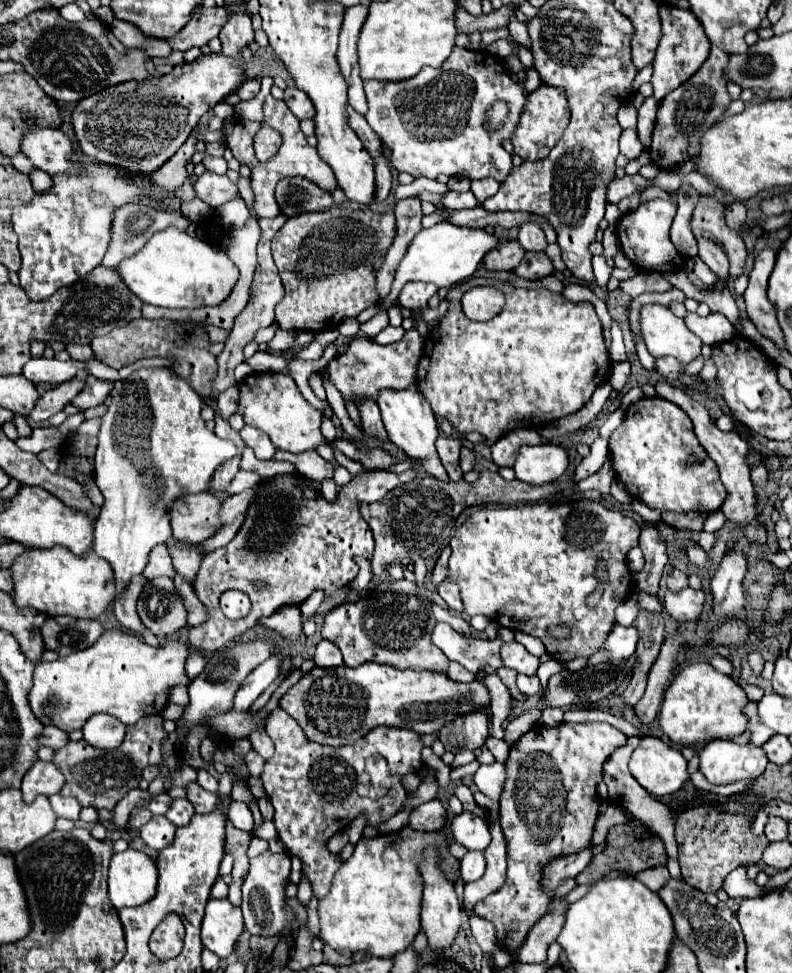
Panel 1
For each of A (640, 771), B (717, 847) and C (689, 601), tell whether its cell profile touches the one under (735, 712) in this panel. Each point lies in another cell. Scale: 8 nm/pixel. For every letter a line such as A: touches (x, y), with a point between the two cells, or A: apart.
A: touches (669, 742)
B: apart
C: apart

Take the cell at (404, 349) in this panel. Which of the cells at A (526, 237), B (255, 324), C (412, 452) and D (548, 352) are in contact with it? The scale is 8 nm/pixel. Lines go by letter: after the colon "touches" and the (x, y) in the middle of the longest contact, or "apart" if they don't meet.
A: apart
B: apart
C: touches (394, 389)
D: touches (418, 359)

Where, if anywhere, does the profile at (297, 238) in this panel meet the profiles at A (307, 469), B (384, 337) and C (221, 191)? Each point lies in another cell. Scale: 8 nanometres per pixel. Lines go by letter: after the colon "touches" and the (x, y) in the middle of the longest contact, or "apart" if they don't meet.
A: apart
B: apart
C: apart

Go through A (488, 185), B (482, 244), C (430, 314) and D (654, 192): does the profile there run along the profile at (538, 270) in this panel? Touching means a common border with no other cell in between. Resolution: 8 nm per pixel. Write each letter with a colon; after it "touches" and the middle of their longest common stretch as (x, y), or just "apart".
A: apart
B: apart
C: apart
D: apart

